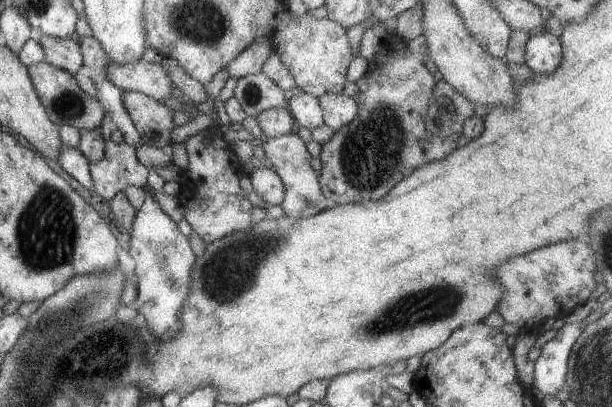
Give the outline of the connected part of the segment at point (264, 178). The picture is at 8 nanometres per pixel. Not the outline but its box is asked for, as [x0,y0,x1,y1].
[249,164,285,205]

